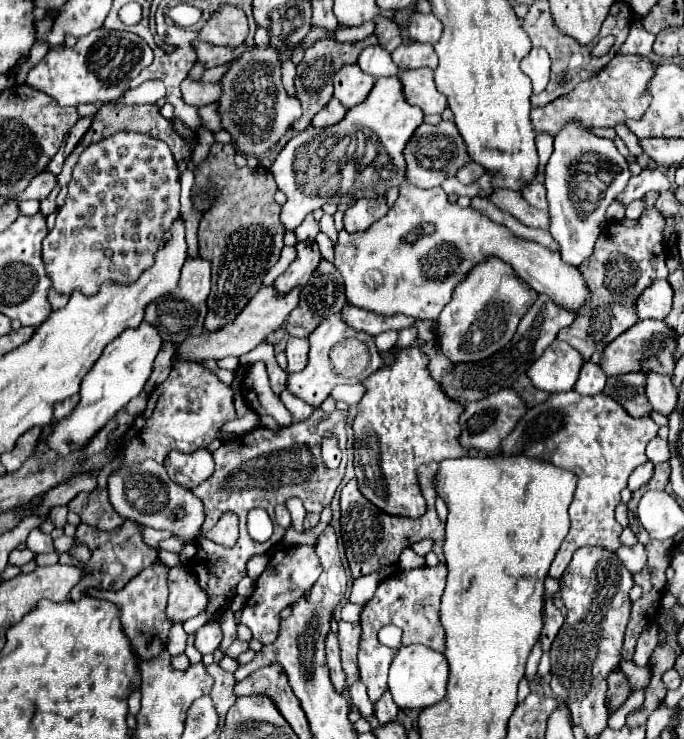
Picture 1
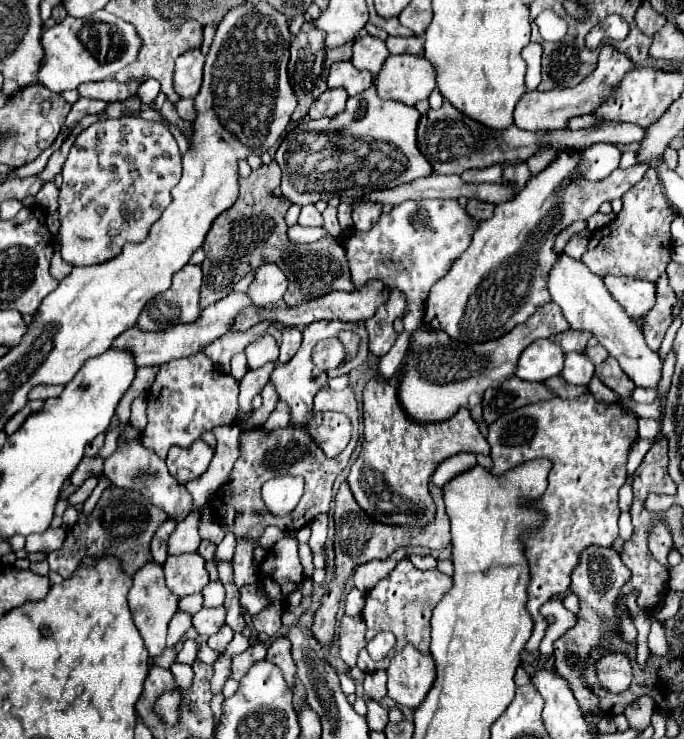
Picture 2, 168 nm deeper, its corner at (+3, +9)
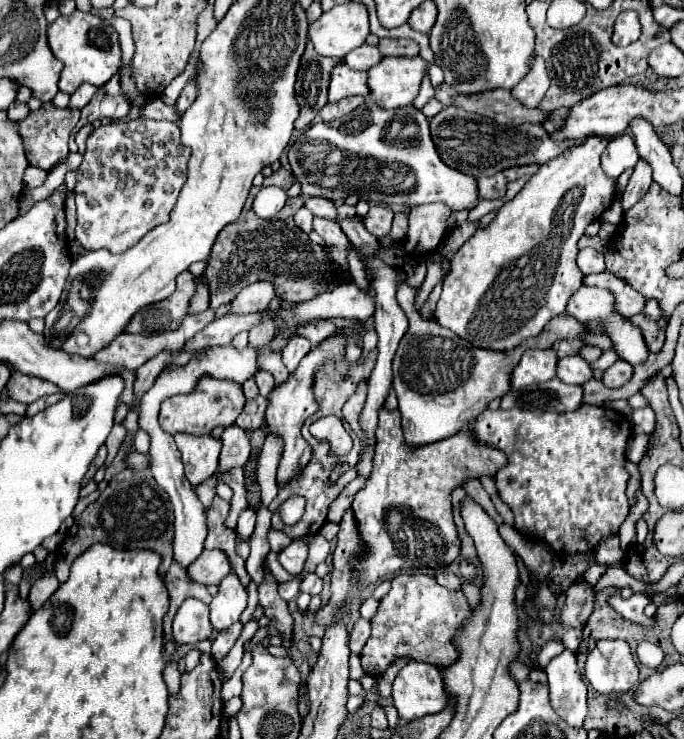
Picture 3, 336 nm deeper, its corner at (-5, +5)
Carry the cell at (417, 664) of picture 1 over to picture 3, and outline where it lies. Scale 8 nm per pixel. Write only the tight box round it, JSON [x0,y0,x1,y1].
[394,661,446,721]

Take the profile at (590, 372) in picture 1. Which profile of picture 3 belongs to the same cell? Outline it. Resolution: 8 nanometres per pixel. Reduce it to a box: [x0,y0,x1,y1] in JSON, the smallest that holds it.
[556,355,592,385]

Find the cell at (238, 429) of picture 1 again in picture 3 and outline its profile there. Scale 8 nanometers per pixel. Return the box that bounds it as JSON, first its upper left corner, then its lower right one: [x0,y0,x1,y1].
[254,371,274,397]

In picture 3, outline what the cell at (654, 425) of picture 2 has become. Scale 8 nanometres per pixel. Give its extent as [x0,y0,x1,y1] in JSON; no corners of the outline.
[630,407,656,433]

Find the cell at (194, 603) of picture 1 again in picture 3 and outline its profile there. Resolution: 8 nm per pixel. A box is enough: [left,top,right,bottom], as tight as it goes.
[188,549,230,585]

